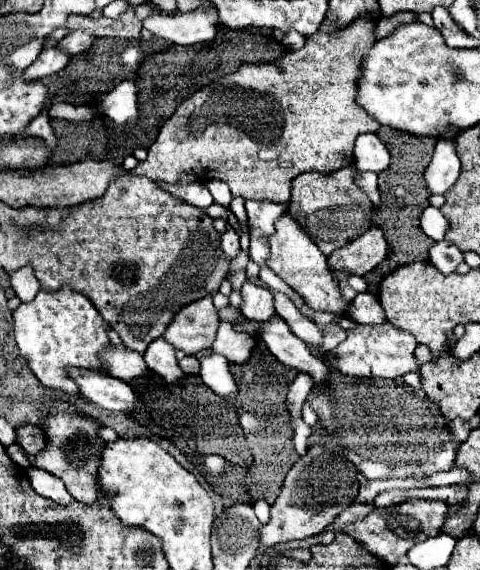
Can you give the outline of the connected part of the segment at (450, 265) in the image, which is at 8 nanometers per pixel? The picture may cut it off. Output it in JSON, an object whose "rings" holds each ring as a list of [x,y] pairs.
{"rings":[[[436,242],[430,248],[430,262],[442,272],[442,274],[452,274],[456,272],[458,264],[464,262],[464,254],[460,252],[460,248],[456,248],[452,242]]]}

